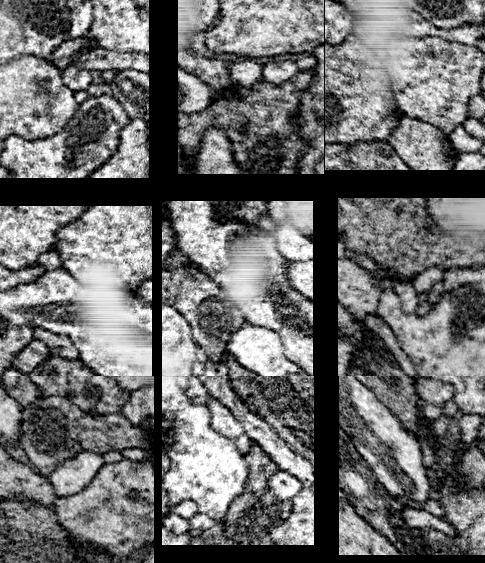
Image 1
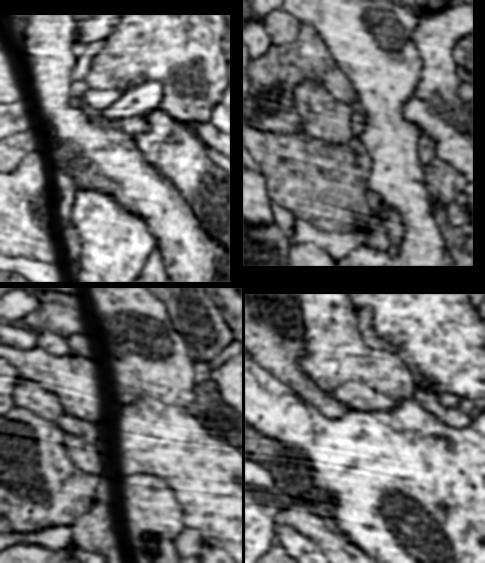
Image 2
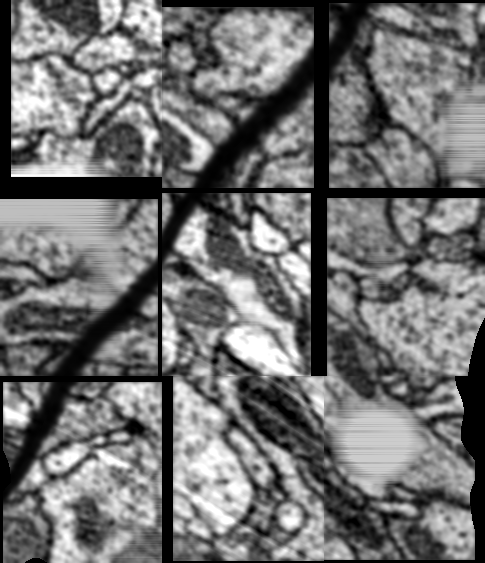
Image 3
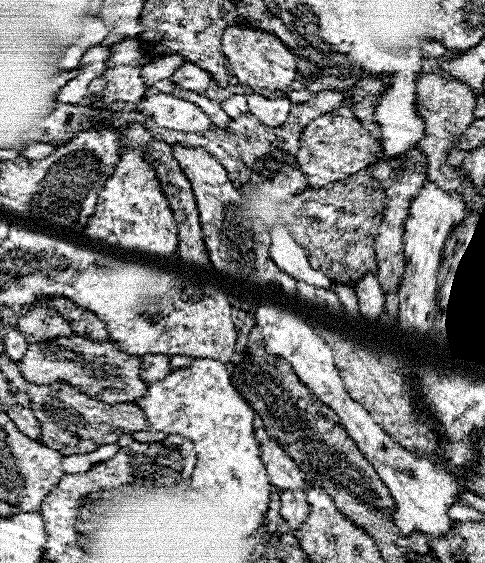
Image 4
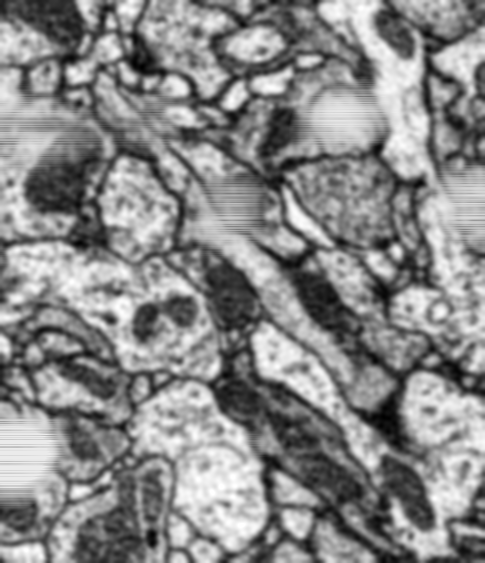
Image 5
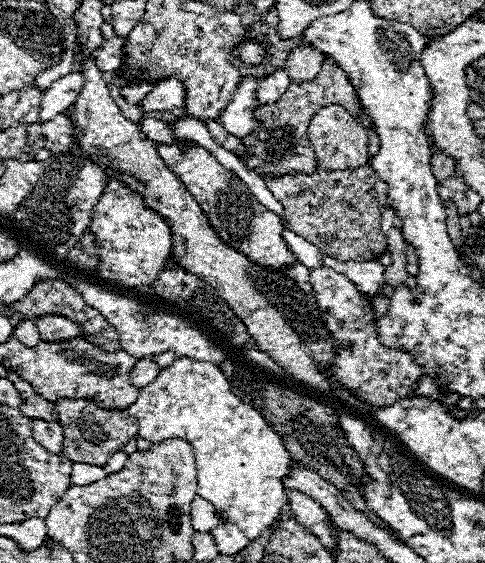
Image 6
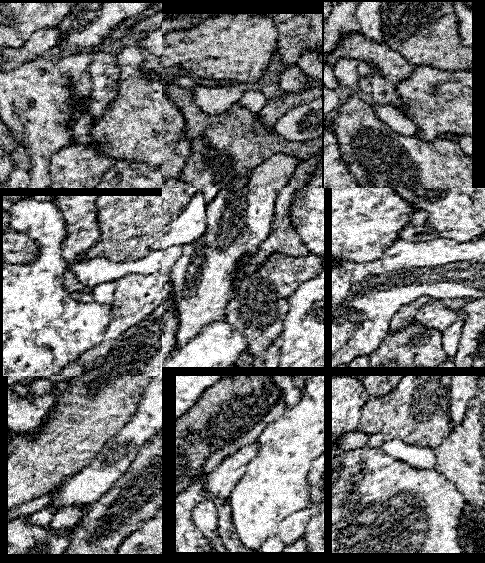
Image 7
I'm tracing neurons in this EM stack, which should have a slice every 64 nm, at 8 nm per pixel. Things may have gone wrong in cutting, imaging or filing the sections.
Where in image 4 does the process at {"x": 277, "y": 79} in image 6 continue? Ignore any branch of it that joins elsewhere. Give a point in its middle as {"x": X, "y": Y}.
{"x": 269, "y": 113}

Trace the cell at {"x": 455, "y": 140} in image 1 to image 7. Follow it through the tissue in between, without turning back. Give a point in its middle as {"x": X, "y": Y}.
{"x": 19, "y": 180}

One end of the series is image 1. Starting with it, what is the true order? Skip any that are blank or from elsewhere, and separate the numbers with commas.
1, 3, 7, 4, 5, 6, 2

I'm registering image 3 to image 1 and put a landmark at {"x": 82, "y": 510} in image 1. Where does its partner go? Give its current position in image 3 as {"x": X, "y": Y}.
{"x": 70, "y": 490}

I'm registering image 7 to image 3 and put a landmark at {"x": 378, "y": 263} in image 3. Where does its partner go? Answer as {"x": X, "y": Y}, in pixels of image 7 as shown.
{"x": 98, "y": 267}

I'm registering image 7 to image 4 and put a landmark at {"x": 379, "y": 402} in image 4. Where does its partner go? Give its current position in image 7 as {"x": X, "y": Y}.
{"x": 107, "y": 423}

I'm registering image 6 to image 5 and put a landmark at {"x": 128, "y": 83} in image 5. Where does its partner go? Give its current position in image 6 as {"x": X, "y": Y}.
{"x": 124, "y": 93}

